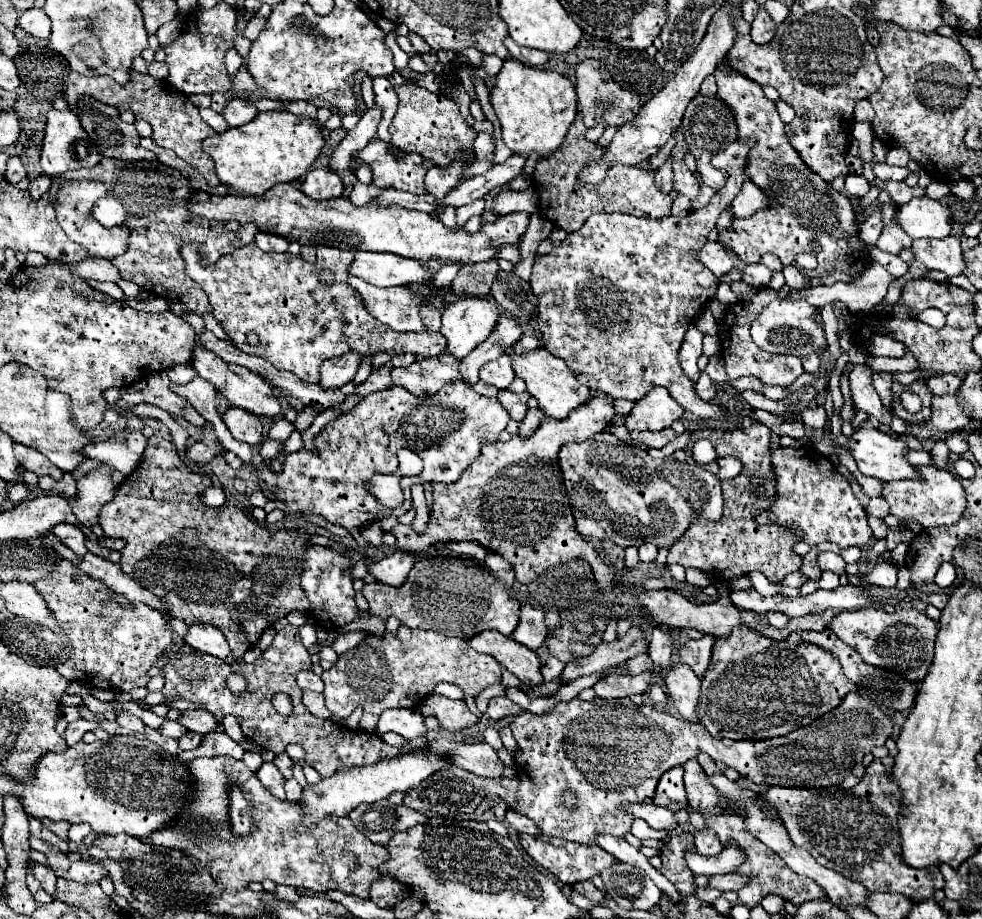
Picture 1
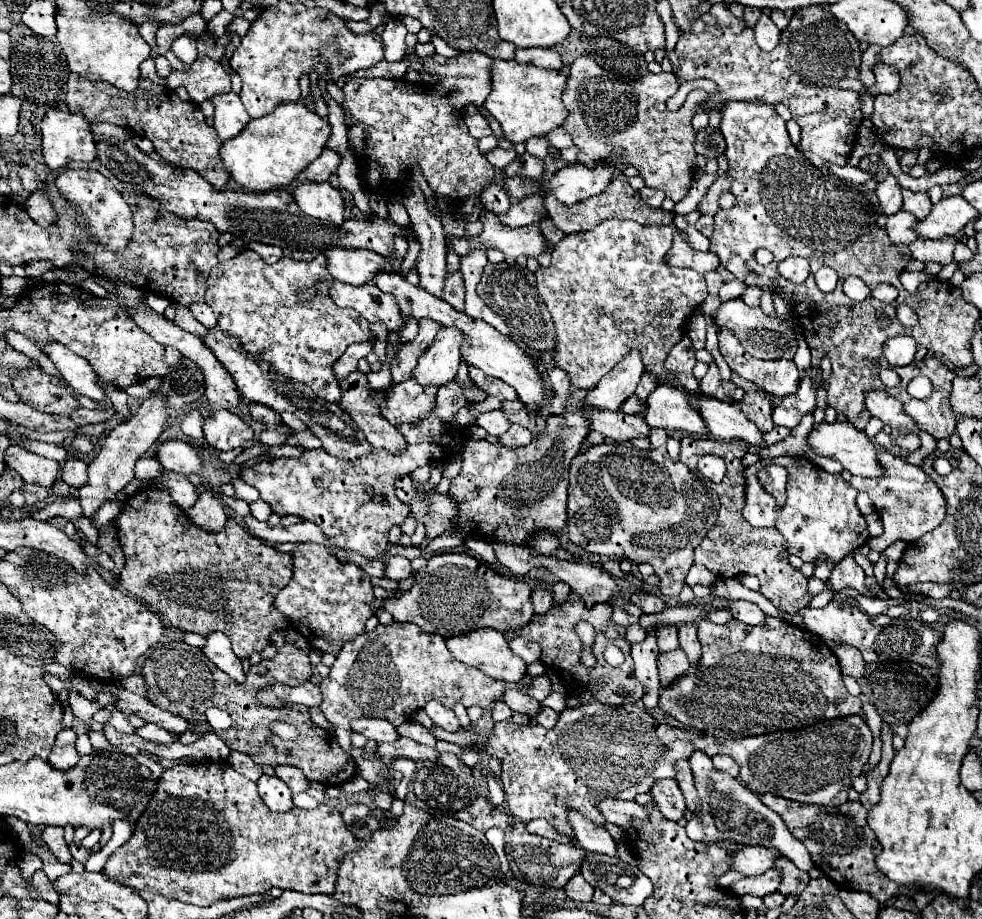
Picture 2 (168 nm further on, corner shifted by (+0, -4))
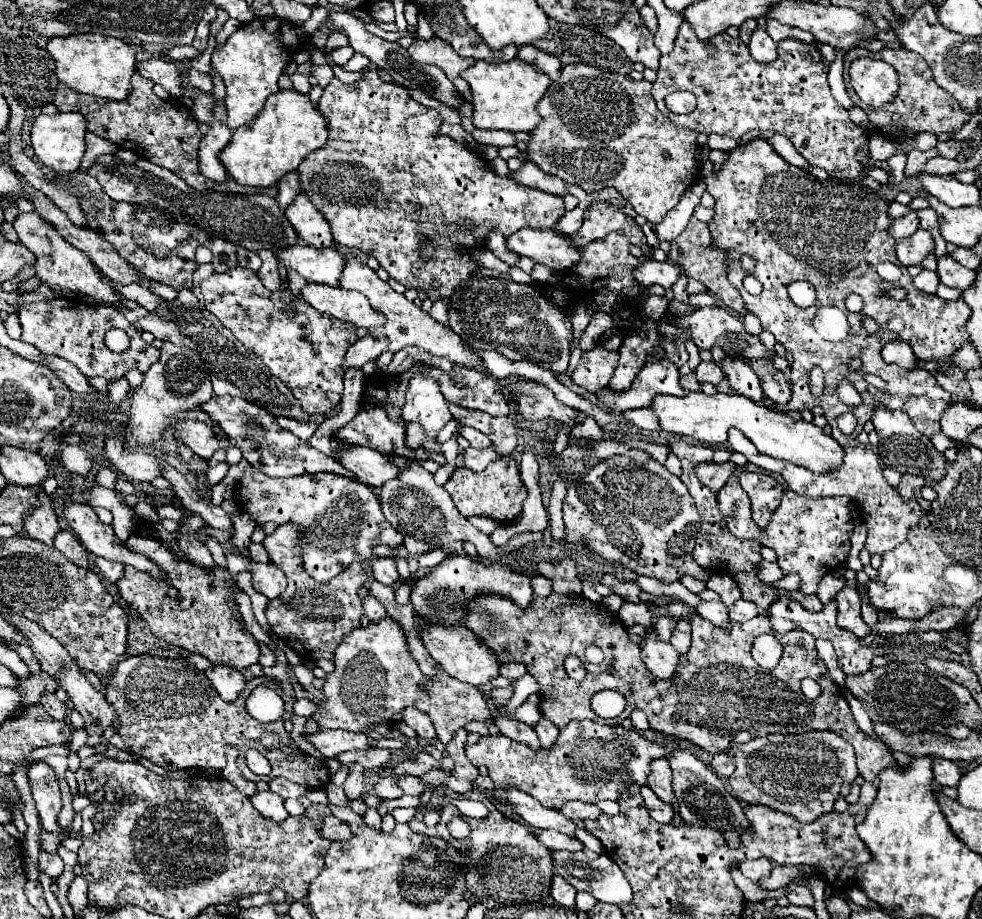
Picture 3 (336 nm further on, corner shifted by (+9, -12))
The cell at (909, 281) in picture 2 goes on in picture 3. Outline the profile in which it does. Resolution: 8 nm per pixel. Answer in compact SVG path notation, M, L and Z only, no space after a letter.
M923 269L917 277L913 277L913 285L919 291L925 291L925 293L935 293L937 291L937 283L939 283L939 277L933 271L925 271Z

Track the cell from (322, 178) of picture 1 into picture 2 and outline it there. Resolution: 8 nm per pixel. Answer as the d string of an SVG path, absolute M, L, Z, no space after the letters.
M302 183L294 191L294 199L310 217L330 221L336 227L344 221L344 201L340 191L330 187L330 183Z

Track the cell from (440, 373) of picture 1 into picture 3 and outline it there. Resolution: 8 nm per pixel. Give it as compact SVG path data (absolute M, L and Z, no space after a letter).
M369 407L359 411L359 415L351 423L341 427L335 435L343 443L365 445L385 455L397 453L413 459L415 451L405 445L405 431L407 431L405 419L393 421L383 407Z

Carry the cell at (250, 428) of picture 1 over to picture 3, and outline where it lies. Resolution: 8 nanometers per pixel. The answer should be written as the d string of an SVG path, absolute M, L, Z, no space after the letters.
M183 421L177 427L177 437L203 459L211 459L221 449L221 439L205 421Z

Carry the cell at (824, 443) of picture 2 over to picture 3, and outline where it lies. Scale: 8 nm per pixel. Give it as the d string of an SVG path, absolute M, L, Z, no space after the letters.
M697 391L687 393L683 397L675 395L655 395L651 403L651 411L657 415L659 427L667 433L687 435L701 443L713 445L723 443L727 439L727 431L731 427L739 429L745 437L749 437L755 447L771 457L791 461L795 465L807 467L813 473L833 473L843 467L845 447L841 447L829 433L825 433L815 423L793 421L789 415L773 411L765 405L757 405L741 395L725 395L717 393L713 397Z

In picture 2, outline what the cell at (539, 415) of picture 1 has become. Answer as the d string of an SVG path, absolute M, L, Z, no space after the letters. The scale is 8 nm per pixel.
M510 425L510 429L498 437L498 443L502 447L520 447L520 445L528 445L532 441L532 431L524 429L520 425Z

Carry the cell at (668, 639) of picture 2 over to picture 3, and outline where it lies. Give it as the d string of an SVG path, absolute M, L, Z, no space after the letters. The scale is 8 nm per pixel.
M659 617L657 619L657 623L655 623L655 633L657 633L657 637L661 639L661 641L669 641L669 637L671 637L671 631L675 629L675 619L671 619L671 617Z

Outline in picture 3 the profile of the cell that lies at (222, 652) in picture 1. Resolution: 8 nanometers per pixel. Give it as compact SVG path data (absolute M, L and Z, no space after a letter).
M213 663L205 671L205 675L213 683L213 687L217 689L217 693L221 695L223 701L235 701L245 687L245 677L227 665Z

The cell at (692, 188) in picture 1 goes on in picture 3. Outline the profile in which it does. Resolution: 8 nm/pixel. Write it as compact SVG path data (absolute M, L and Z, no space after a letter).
M587 63L565 65L561 77L551 83L547 95L539 101L539 115L543 121L535 131L531 131L529 159L537 163L543 171L561 177L587 193L601 191L603 187L615 187L633 209L647 217L651 223L659 223L681 199L681 195L699 177L697 167L697 133L685 127L675 127L665 115L655 107L651 97L651 83L641 79L635 81L629 75L611 73L603 67L593 67Z

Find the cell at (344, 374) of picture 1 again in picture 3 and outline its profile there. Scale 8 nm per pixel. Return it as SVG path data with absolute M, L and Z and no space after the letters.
M353 257L347 259L345 263L345 269L343 269L343 275L341 275L341 287L343 289L357 289L361 291L371 307L375 307L377 311L385 313L387 321L383 327L379 329L369 329L369 335L359 339L355 345L351 345L351 349L345 353L345 359L343 359L343 369L361 369L365 363L369 361L375 361L383 351L391 351L391 353L397 353L399 349L403 347L409 347L409 345L415 345L415 347L421 347L425 351L429 351L431 355L437 355L437 357L447 357L453 365L465 365L465 367L475 367L481 375L485 377L491 377L487 371L485 371L485 363L483 363L483 357L471 349L467 345L467 341L457 335L449 325L443 325L439 321L435 321L429 313L425 313L421 307L417 307L413 301L409 301L405 295L393 291L389 287L387 281L381 281L377 277L377 273L373 269L369 269L369 265L365 263L357 263Z

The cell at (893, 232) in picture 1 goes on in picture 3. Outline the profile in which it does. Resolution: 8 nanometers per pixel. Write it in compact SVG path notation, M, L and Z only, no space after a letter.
M907 213L899 219L893 219L891 227L889 227L889 235L893 239L903 239L903 237L911 237L919 227L919 219L915 219L915 213Z

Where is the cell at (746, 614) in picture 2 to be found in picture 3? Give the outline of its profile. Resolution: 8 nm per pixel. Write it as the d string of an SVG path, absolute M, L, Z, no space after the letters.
M701 601L701 603L697 605L697 613L699 613L701 617L705 617L707 621L711 621L713 625L717 625L717 627L727 627L729 621L731 621L729 609L727 609L721 601L711 601L711 603Z

